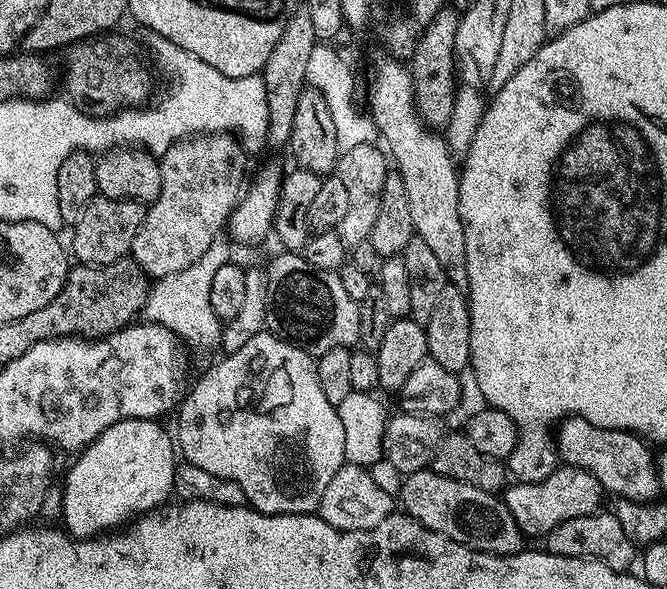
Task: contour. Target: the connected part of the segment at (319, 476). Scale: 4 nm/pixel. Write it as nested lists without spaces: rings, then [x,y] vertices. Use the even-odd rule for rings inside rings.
[[[267,330],[259,332],[258,334],[254,334],[254,338],[250,338],[250,342],[246,342],[246,346],[242,346],[242,350],[238,350],[237,352],[227,353],[223,357],[225,360],[220,360],[217,362],[213,368],[208,368],[204,373],[201,374],[200,377],[196,380],[196,385],[193,386],[192,389],[189,390],[188,393],[183,393],[182,399],[178,404],[178,413],[180,412],[180,417],[176,420],[176,428],[174,427],[174,436],[178,441],[178,452],[181,457],[187,463],[193,464],[194,466],[200,467],[202,470],[206,470],[209,474],[218,474],[218,478],[226,478],[230,482],[238,482],[238,486],[242,486],[242,494],[244,495],[245,501],[251,507],[255,508],[257,512],[265,512],[266,514],[270,514],[271,516],[281,516],[282,514],[312,514],[319,509],[320,503],[322,502],[322,493],[326,491],[327,484],[330,483],[330,478],[334,478],[334,474],[338,474],[338,470],[341,466],[346,462],[344,451],[346,450],[346,435],[345,431],[342,428],[342,421],[339,418],[339,414],[337,412],[337,405],[331,404],[330,402],[326,402],[326,394],[322,394],[322,386],[319,382],[319,374],[317,372],[317,361],[313,359],[313,357],[309,356],[308,353],[303,352],[299,346],[296,344],[292,344],[288,340],[284,340],[280,336],[275,336],[272,332]]]

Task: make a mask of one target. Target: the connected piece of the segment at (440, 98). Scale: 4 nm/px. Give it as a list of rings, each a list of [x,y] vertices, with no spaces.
[[[451,6],[441,8],[438,14],[426,26],[422,38],[416,43],[414,54],[410,58],[412,74],[412,99],[425,125],[432,130],[447,129],[450,114],[454,110],[456,97],[456,47],[454,38],[458,34],[461,13]]]

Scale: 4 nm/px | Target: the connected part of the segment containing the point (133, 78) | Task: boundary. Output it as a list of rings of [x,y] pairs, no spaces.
[[[101,34],[95,38],[81,40],[67,49],[68,57],[64,60],[64,88],[67,99],[80,112],[97,118],[111,118],[125,110],[135,109],[149,103],[148,95],[152,92],[152,72],[140,53],[140,48],[128,36]]]

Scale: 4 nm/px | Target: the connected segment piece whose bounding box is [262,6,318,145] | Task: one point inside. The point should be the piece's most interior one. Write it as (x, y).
(284, 75)

